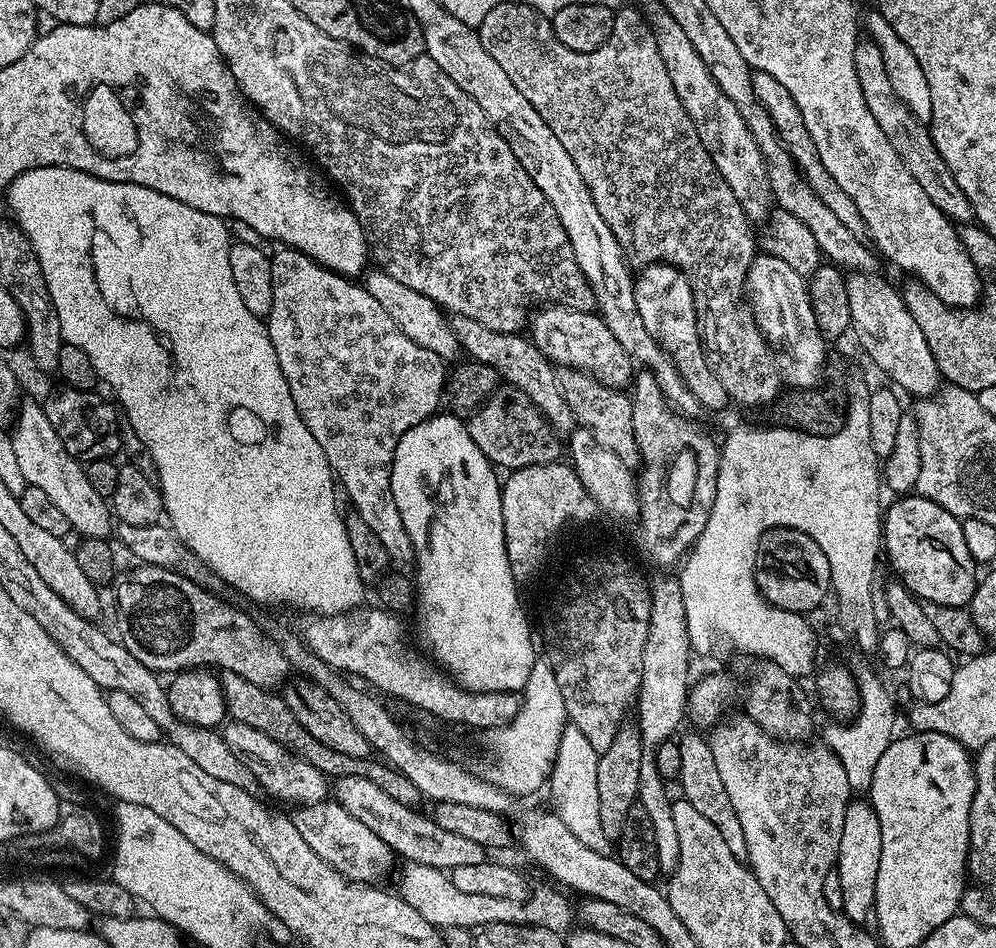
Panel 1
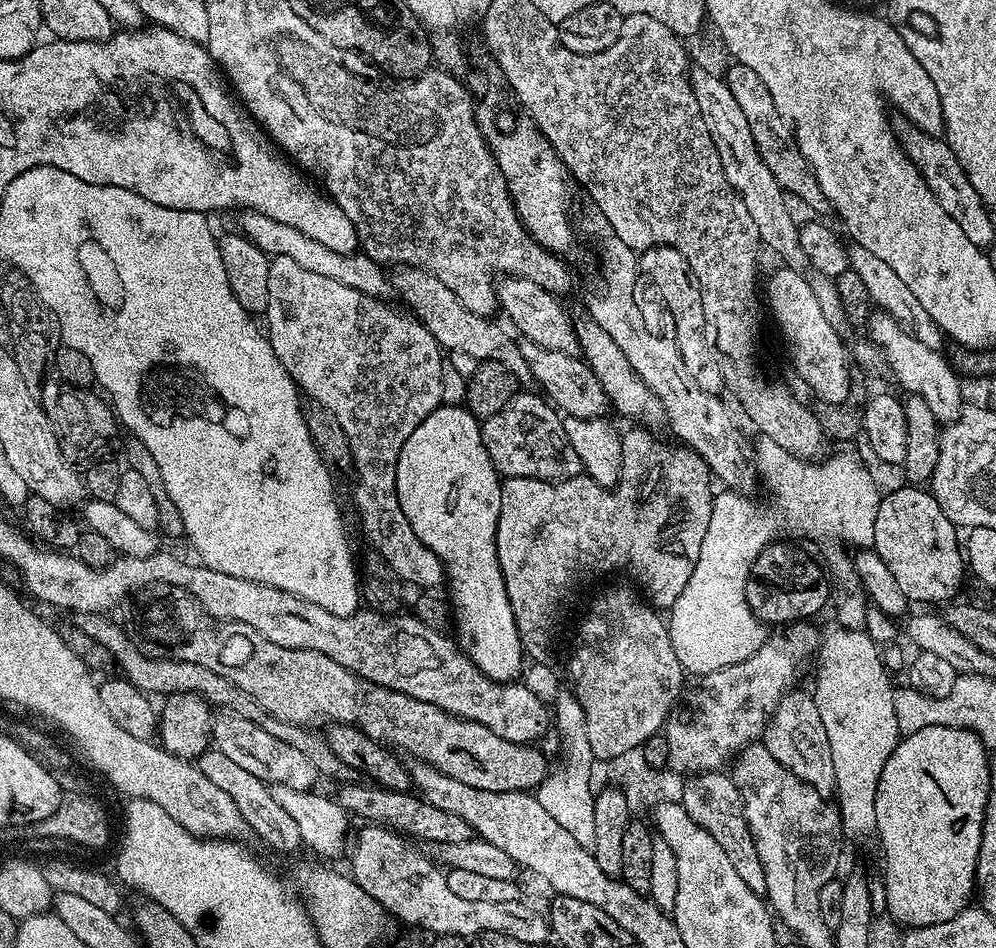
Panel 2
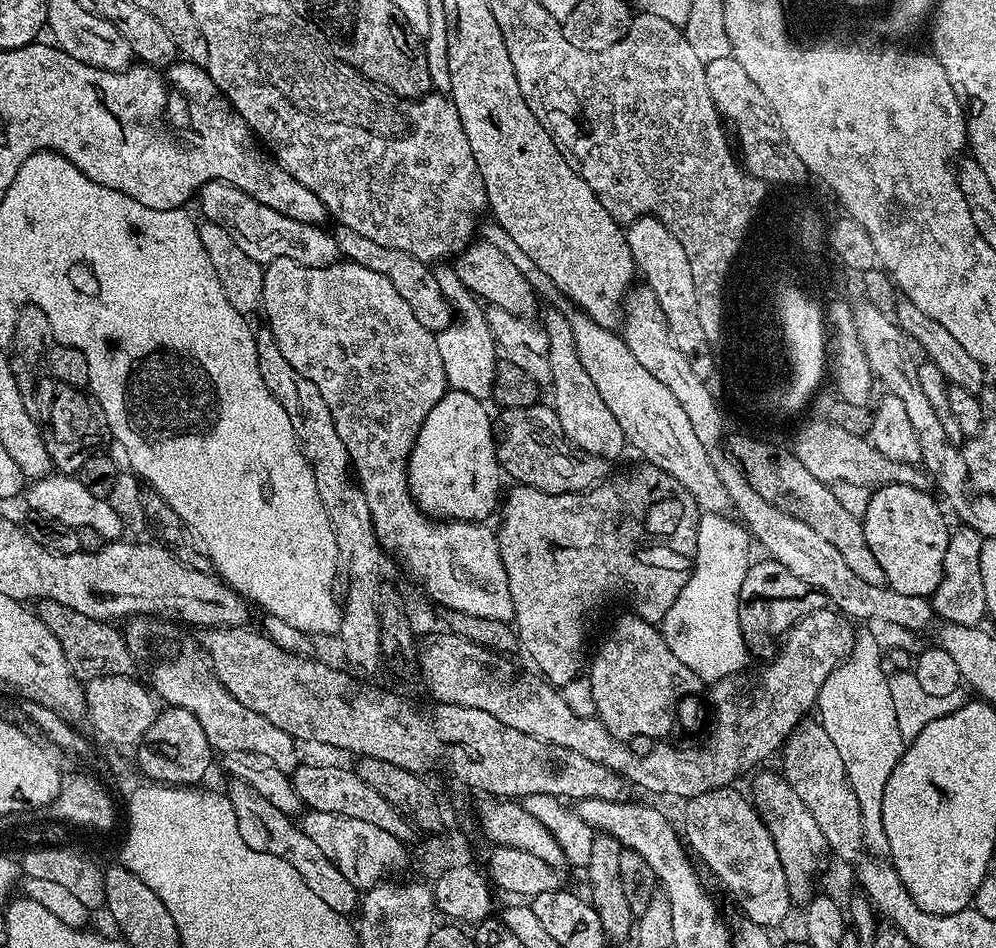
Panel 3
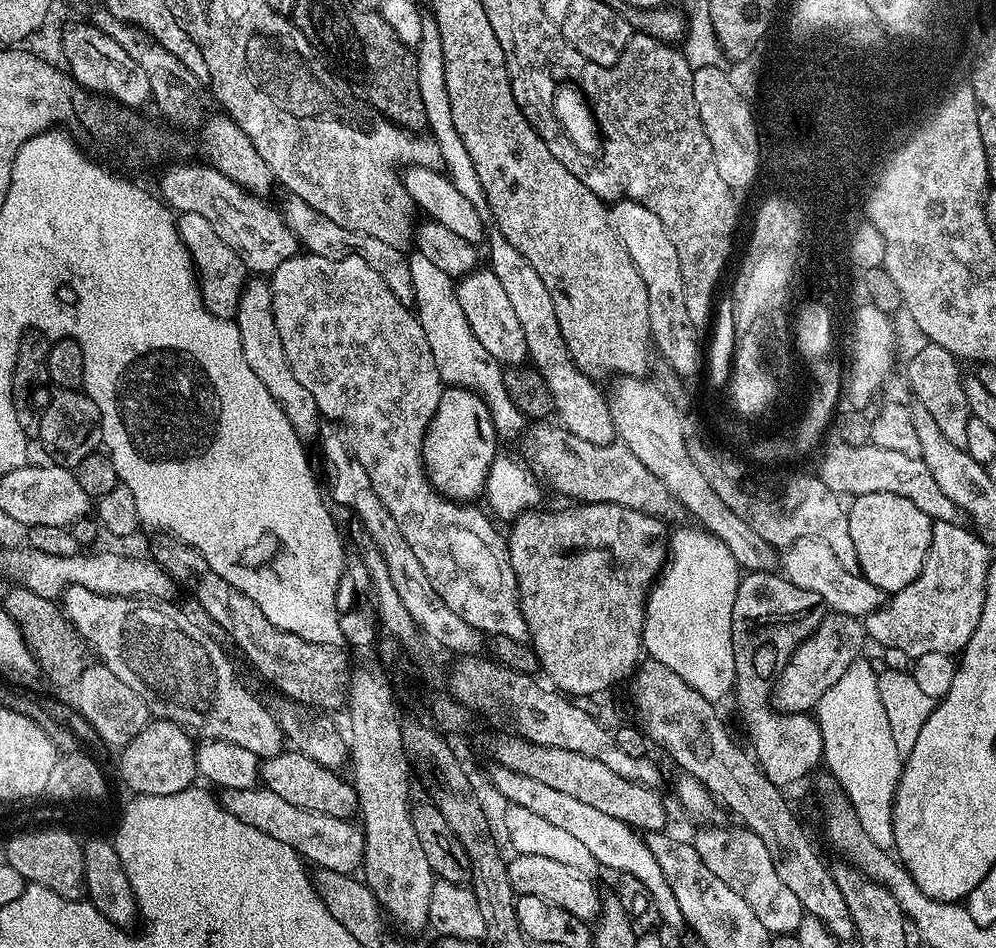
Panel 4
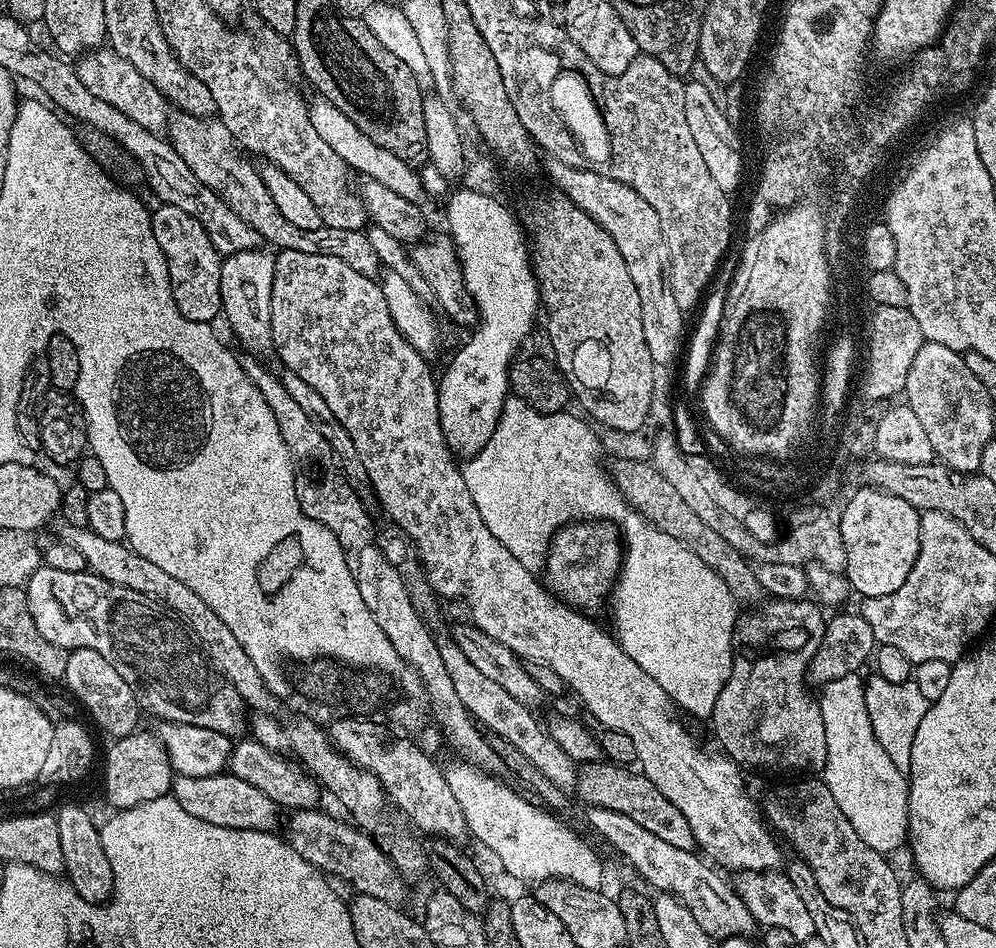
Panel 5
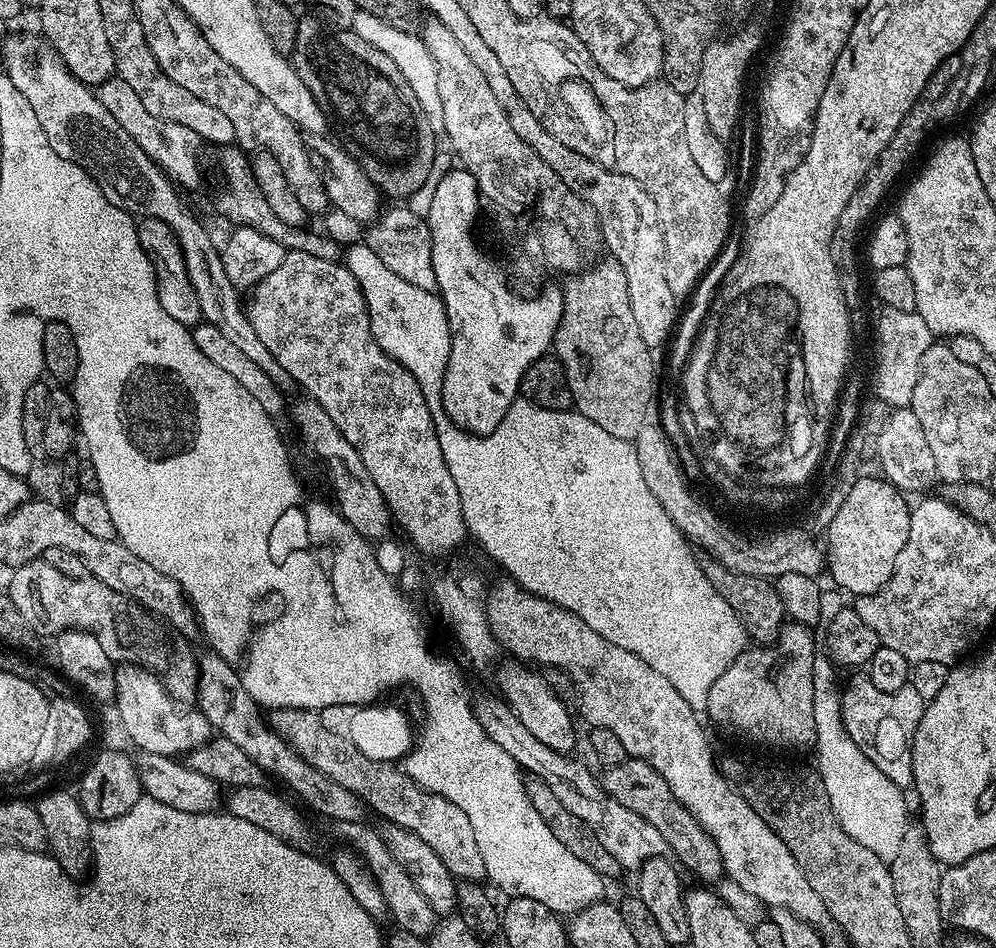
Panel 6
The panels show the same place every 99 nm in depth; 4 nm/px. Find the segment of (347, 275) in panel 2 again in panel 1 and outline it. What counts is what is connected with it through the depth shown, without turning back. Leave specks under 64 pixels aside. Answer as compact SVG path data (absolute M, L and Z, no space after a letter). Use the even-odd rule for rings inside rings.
M369 271L363 277L362 283L365 290L377 300L378 306L382 306L382 310L386 310L390 318L394 318L394 326L398 326L398 330L402 330L402 334L406 334L410 342L418 342L418 346L426 346L426 350L438 354L440 360L455 361L455 356L461 355L462 349L444 309L430 298L426 298L426 294L418 294L418 290L410 290L410 286L398 282L398 278L390 278L388 272L375 271Z

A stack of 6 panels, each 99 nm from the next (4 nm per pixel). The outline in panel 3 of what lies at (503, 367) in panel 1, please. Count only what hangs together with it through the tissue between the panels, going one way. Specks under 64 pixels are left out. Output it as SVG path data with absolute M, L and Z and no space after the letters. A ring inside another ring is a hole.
M340 226L337 229L335 229L334 235L340 247L341 257L347 258L353 264L366 266L366 270L374 270L374 274L382 274L386 278L390 278L394 290L398 290L398 294L402 294L406 306L410 306L410 310L414 310L414 318L418 318L418 322L422 322L422 326L426 326L426 330L438 333L453 324L453 305L443 296L438 282L435 281L433 273L425 261L414 258L408 252L394 250L390 246L378 246L378 242L370 242L370 238L349 228Z

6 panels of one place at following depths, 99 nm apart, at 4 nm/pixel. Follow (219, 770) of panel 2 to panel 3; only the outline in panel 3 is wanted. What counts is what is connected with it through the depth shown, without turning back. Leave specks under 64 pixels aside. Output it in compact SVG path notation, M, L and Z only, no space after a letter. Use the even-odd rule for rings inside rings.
M239 782L229 785L226 794L234 806L242 842L246 842L250 850L274 854L274 858L290 862L290 866L294 866L294 870L302 874L302 882L306 882L310 891L317 898L322 898L322 902L326 902L330 910L334 910L340 916L351 917L357 911L362 899L361 893L350 882L346 882L346 878L342 878L338 866L334 866L334 862L330 862L330 858L322 854L322 849L311 838L306 838L306 834L294 823L293 817L278 810L278 806L266 802L266 798L262 798L262 794L258 794L258 790L254 790L250 785Z

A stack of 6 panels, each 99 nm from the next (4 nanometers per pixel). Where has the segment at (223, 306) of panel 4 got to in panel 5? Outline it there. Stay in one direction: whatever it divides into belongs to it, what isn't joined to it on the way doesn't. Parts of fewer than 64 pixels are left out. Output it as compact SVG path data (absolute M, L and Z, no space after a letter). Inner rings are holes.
M160 204L151 209L154 238L158 238L158 246L162 246L162 254L166 258L168 277L172 287L172 297L176 309L186 318L194 322L207 324L221 315L220 306L220 251L210 242L206 230L196 218L190 218L186 210L178 210L178 206Z

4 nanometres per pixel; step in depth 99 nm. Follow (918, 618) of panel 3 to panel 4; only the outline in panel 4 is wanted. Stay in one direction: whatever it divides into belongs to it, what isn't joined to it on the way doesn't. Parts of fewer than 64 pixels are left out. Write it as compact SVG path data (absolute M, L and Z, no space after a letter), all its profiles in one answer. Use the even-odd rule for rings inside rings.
M803 539L792 545L783 553L782 572L790 582L794 582L794 586L814 590L814 594L818 594L818 598L822 598L833 612L865 618L886 600L885 593L860 575L859 571L846 570L824 541Z

